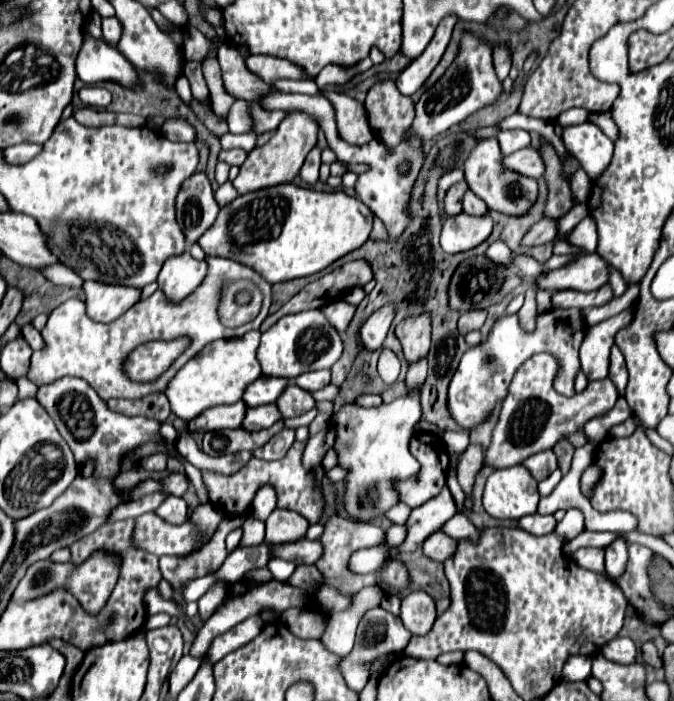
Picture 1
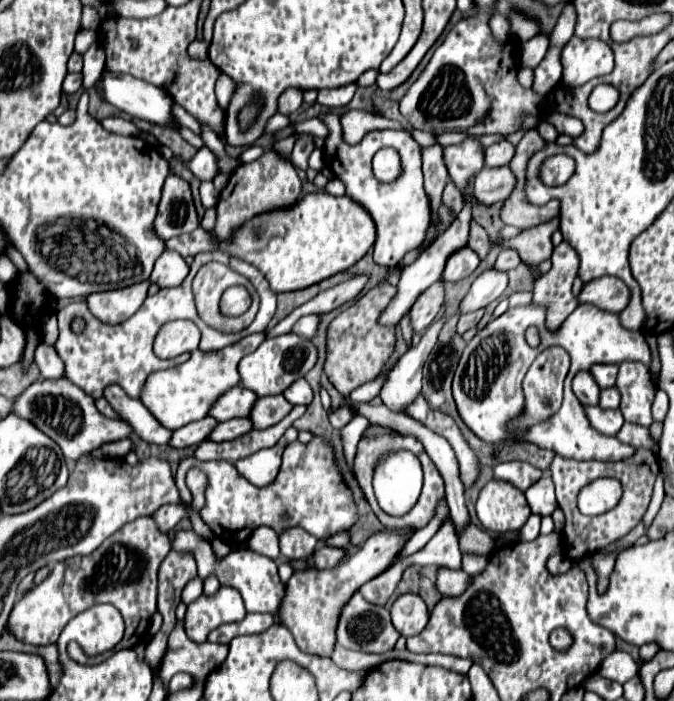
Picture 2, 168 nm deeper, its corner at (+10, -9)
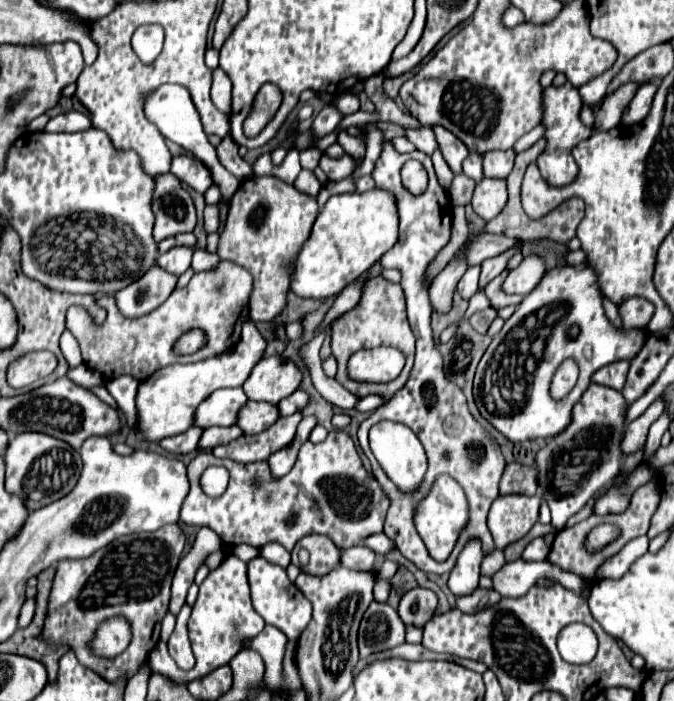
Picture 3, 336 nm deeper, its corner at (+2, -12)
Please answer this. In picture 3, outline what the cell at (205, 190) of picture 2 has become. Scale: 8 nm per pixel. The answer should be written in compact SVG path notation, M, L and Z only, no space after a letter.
M218 204L206 206L206 210L204 210L204 228L206 228L206 234L212 234L212 232L218 230L218 216L220 216Z

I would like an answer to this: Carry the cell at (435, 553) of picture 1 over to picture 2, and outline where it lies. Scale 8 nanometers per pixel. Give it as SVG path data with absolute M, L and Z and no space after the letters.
M440 567L438 573L436 573L436 587L446 597L460 595L468 587L468 581L470 581L470 577L462 569Z

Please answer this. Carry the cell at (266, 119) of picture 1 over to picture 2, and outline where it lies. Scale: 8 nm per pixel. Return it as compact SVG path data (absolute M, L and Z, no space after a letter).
M318 117L300 121L300 123L290 123L290 127L294 133L310 133L310 135L320 137L320 139L324 139L324 135L326 135L326 127L322 125L322 121L318 121Z

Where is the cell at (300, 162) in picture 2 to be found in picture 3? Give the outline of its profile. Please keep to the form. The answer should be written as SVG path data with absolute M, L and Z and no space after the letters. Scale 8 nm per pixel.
M326 104L326 106L320 110L320 114L314 118L314 124L312 124L314 136L320 138L320 136L330 134L330 132L338 126L340 120L342 120L342 114L338 112L338 108L334 108L334 104Z

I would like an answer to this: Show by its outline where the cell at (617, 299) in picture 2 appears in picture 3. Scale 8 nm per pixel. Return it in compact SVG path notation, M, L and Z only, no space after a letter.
M630 298L624 304L620 304L618 312L624 320L624 328L646 330L646 324L650 324L654 314L654 304L646 298Z

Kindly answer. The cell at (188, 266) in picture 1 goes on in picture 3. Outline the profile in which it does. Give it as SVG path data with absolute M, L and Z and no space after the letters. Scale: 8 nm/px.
M186 246L172 248L170 252L158 256L158 266L172 272L172 274L176 274L176 276L180 276L190 268L192 252L194 252L194 248L186 248Z

